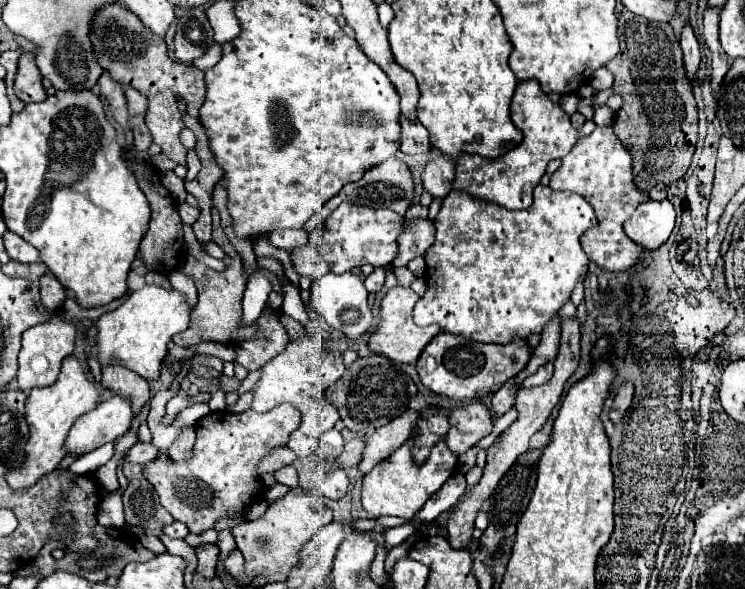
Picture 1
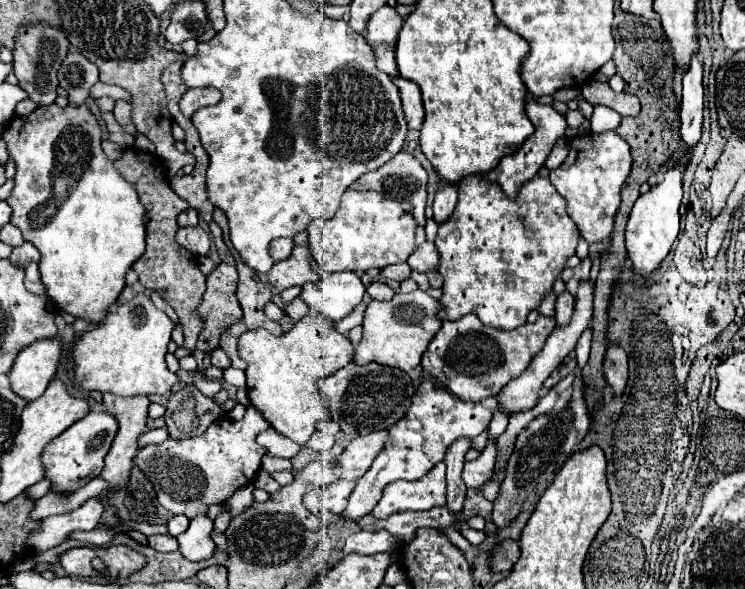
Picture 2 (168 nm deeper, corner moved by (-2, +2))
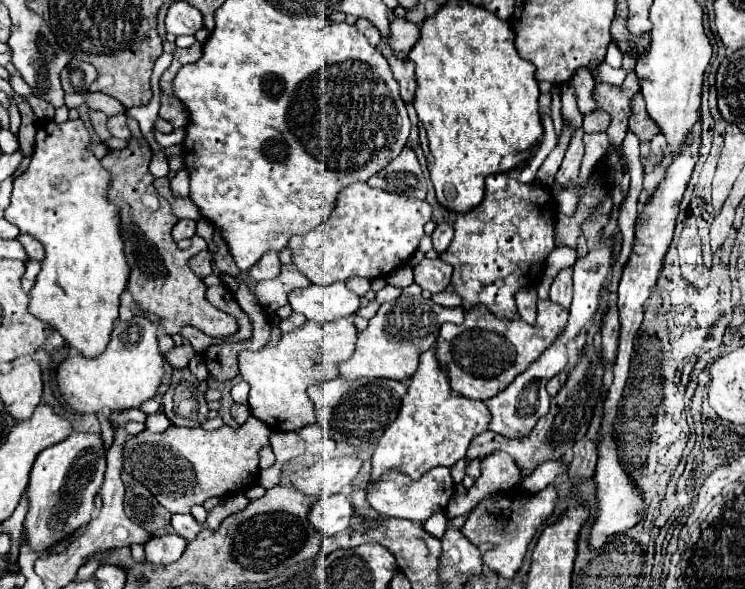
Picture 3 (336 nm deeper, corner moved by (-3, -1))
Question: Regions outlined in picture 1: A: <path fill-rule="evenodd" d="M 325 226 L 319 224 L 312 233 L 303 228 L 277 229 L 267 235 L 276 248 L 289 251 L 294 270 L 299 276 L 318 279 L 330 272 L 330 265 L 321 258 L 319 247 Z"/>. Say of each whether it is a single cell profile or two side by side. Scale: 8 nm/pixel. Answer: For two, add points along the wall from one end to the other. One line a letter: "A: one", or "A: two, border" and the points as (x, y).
A: two, border (309, 233), (304, 244), (294, 247), (289, 251)

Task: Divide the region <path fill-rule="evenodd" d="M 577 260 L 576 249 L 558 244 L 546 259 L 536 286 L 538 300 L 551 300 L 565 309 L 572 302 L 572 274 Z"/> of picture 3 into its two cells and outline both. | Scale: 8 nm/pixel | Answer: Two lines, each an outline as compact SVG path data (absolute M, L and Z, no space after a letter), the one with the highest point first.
M558 244L546 259L545 267L536 286L538 300L549 300L549 290L557 274L574 266L577 260L576 249Z
M573 268L562 269L555 277L549 290L549 300L565 309L570 309L572 302L572 274Z

